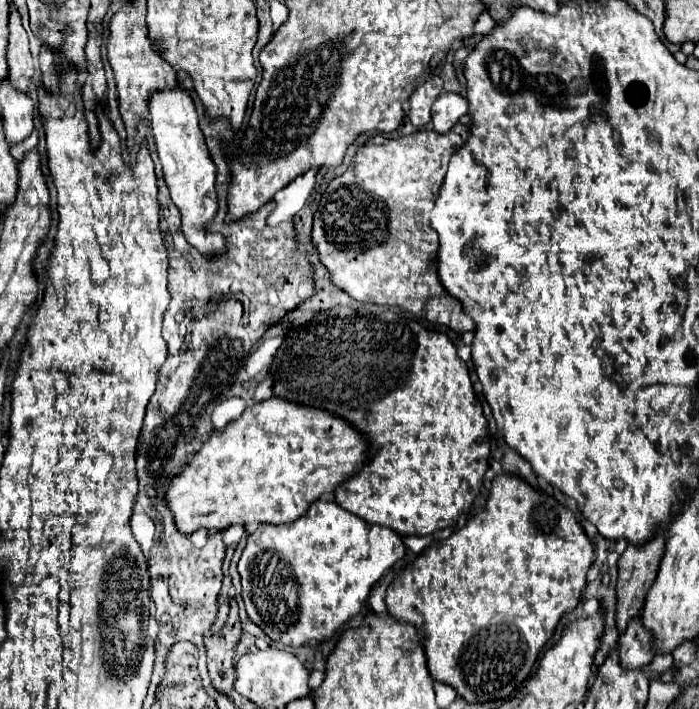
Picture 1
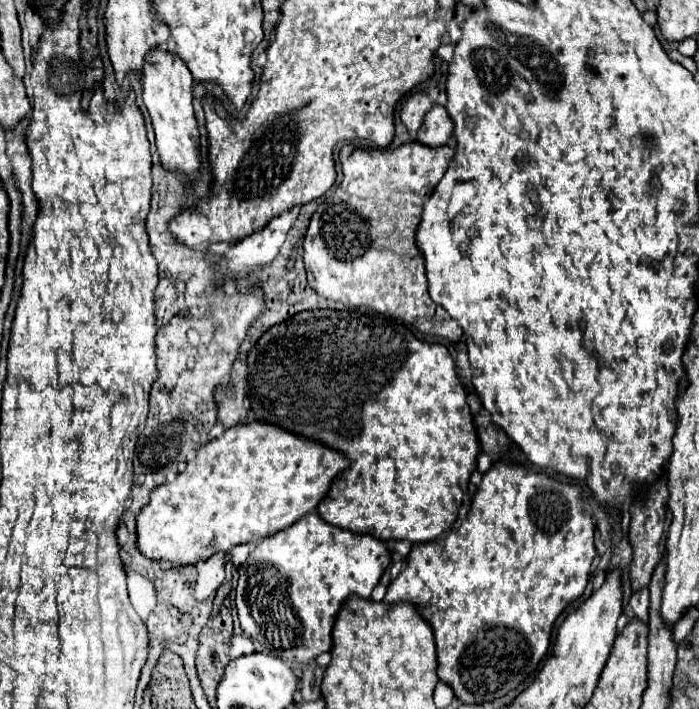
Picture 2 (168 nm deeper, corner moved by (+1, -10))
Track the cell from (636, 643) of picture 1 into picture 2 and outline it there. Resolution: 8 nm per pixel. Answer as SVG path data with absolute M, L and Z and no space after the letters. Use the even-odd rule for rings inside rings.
M649 585L641 587L639 591L635 591L631 601L629 601L629 605L633 609L633 615L647 623L647 619L649 619Z

